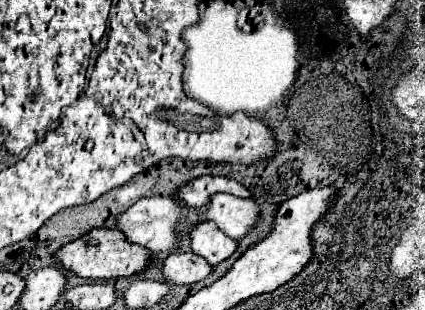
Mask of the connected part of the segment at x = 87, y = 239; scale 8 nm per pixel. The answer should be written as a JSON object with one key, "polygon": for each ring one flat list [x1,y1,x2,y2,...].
{"polygon":[[99,227,99,229,89,229,79,239,65,243,61,249,53,253,53,259,59,261,63,269,83,279,117,279,117,277,129,277,133,273,139,273,147,265,149,255,151,253,145,247,127,243,117,229]]}

